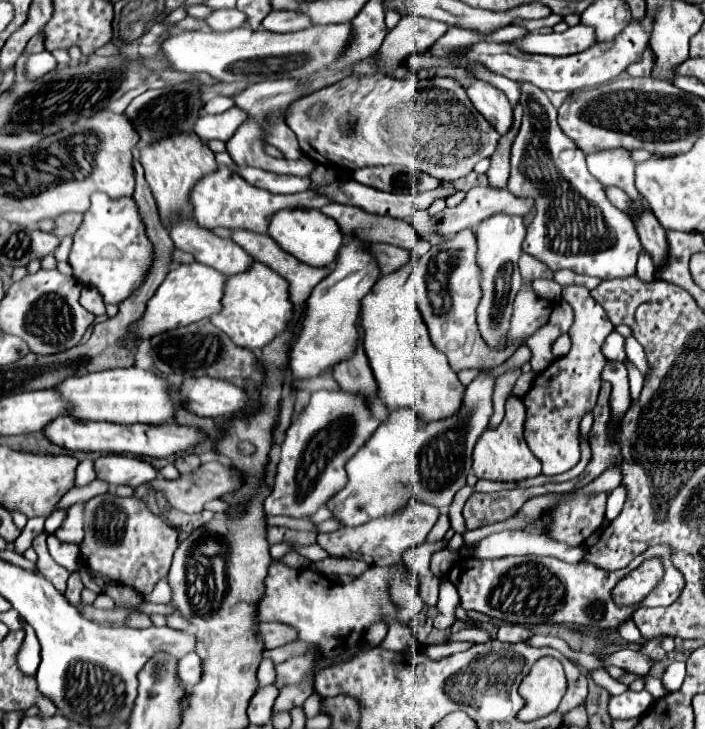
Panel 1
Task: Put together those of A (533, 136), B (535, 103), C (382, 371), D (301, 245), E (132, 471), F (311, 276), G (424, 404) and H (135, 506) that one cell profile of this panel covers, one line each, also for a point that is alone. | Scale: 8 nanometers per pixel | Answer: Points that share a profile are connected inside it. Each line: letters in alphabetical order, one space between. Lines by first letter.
A B
C G
D
E
F
H

